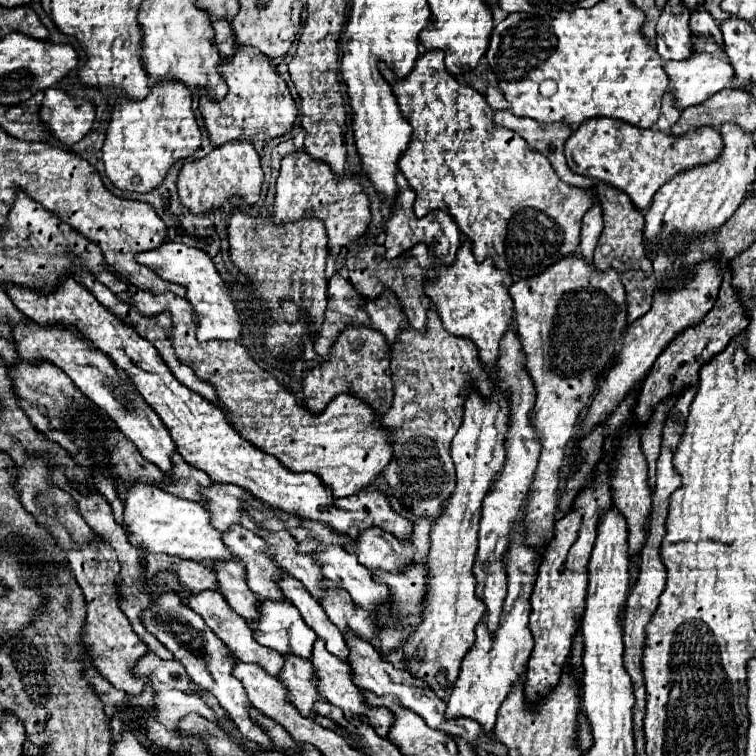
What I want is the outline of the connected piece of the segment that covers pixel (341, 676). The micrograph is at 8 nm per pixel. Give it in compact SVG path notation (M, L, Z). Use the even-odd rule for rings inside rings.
M316 638L314 642L314 648L312 648L312 658L310 658L312 666L314 666L314 674L316 674L316 680L318 680L318 690L320 690L320 696L324 700L328 700L330 704L342 708L344 716L348 720L356 718L356 720L362 720L362 722L368 722L378 736L386 736L388 730L390 730L390 724L392 724L392 712L388 708L372 708L364 702L364 696L360 692L360 688L354 686L352 682L352 674L350 674L350 668L346 662L342 662L340 658L336 658L334 654L330 654L324 646L324 640L322 638Z

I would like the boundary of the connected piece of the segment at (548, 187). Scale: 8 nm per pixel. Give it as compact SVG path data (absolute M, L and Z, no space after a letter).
M432 50L416 60L414 70L404 78L390 80L402 116L414 128L412 142L400 158L400 172L416 192L414 214L426 216L430 210L448 212L460 232L472 242L478 262L492 258L496 268L510 272L516 280L534 278L540 270L560 262L568 254L576 254L582 216L592 208L594 194L562 182L550 166L550 160L530 148L512 130L496 130L492 108L474 88L458 84L444 68L444 54Z

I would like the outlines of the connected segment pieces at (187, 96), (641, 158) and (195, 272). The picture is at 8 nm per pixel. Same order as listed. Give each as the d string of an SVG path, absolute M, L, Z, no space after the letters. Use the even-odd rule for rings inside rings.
M158 82L140 102L116 102L102 148L102 160L106 176L116 188L144 194L156 190L164 182L168 170L178 160L192 156L198 148L200 128L192 112L192 94L180 82Z
M590 118L588 122L582 122L566 142L568 166L574 172L616 186L632 198L632 204L638 210L650 206L652 196L664 182L684 170L716 160L720 152L722 136L710 126L704 126L704 130L692 130L692 134L684 134L684 138L676 138L654 128L642 130L612 118Z
M164 242L156 250L136 254L136 260L150 270L154 270L162 280L180 284L186 288L186 300L194 310L194 322L198 326L198 340L238 340L242 332L242 322L238 312L234 310L234 302L230 298L230 288L222 282L216 272L210 256L198 248L190 248L180 242Z

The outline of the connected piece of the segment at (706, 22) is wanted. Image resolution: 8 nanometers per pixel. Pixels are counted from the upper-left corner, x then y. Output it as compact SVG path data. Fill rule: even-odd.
M702 4L690 16L690 30L694 36L710 36L716 42L722 42L722 32L720 32L716 20L710 16L710 12L704 10Z

